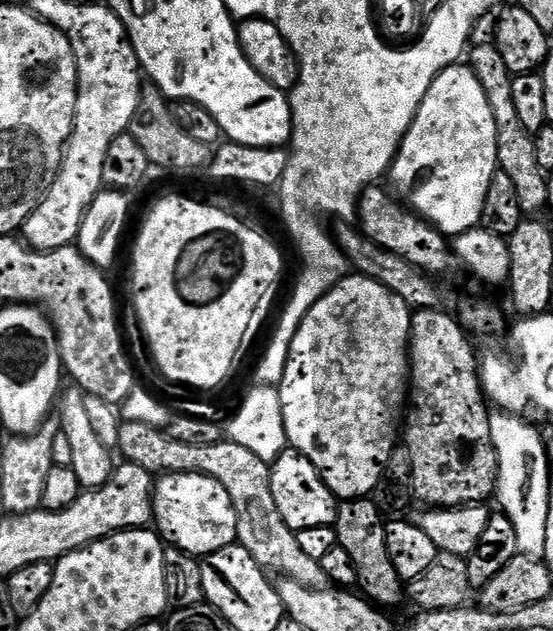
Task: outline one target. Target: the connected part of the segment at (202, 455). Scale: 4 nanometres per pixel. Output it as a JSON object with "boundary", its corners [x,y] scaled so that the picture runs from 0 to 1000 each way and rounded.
{"boundary":[[[219,667],[213,685],[213,704],[208,712],[219,719],[224,732],[250,735],[250,742],[264,742],[277,754],[291,751],[376,751],[409,780],[416,780],[416,799],[423,799],[427,813],[427,859],[459,881],[459,887],[479,905],[499,913],[530,916],[539,926],[559,929],[562,935],[584,935],[595,927],[590,906],[575,891],[561,887],[535,854],[535,842],[528,840],[517,824],[510,824],[510,811],[503,811],[503,799],[495,799],[495,786],[488,773],[492,740],[477,732],[452,710],[438,710],[438,704],[423,704],[400,697],[380,704],[329,704],[315,697],[295,680],[269,675],[264,670]]]}

